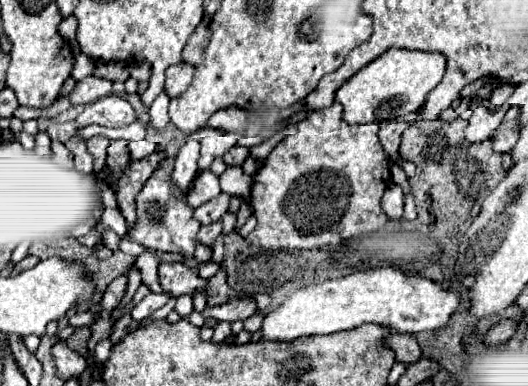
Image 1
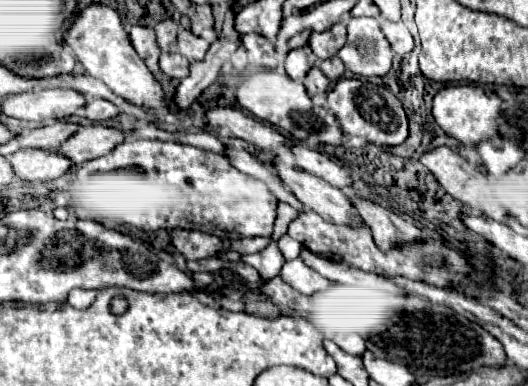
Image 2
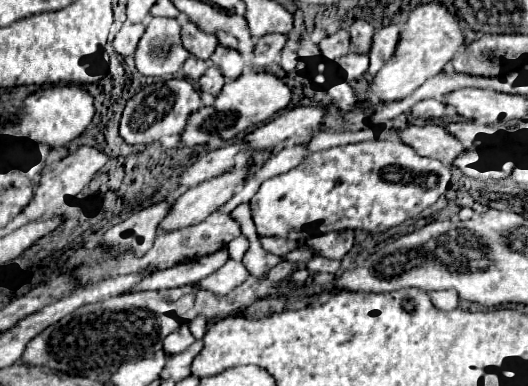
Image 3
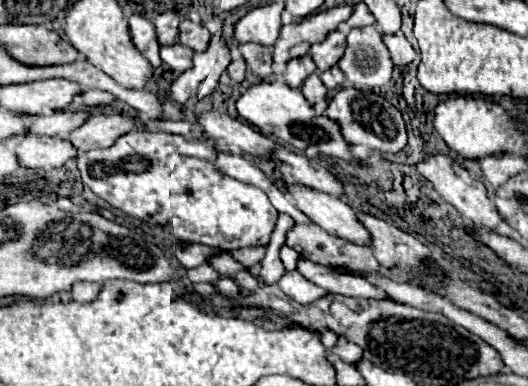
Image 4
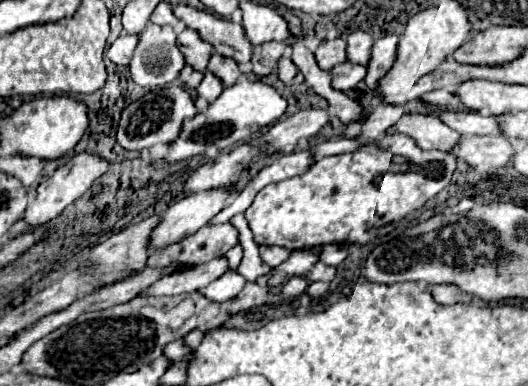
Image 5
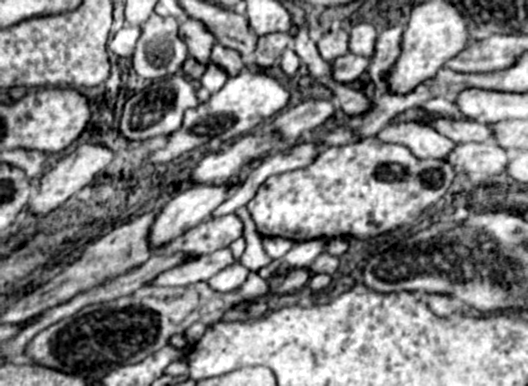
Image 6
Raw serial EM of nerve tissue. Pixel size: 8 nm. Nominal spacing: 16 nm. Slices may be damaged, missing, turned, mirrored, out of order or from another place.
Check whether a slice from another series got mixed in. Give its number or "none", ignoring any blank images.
1

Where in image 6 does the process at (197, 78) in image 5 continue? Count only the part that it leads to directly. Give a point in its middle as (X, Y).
(193, 68)

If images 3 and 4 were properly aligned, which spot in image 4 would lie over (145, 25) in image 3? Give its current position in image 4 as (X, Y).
(381, 35)

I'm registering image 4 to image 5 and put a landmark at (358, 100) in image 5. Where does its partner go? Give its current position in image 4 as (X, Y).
(167, 81)

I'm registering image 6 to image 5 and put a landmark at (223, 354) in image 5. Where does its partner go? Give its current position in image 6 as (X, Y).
(226, 345)

